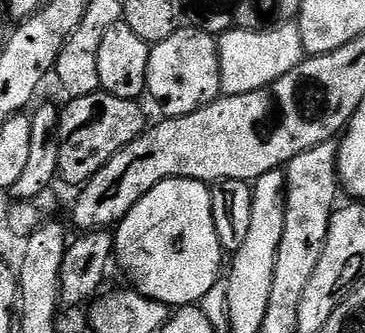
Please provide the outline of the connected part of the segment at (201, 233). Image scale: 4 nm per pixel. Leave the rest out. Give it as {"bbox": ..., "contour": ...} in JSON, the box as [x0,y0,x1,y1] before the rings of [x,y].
{"bbox":[114,178,222,308],"contour":[[[167,178],[159,182],[114,230],[114,258],[128,273],[138,293],[179,308],[203,303],[206,292],[221,281],[222,251],[214,232],[212,191],[195,178]]]}

